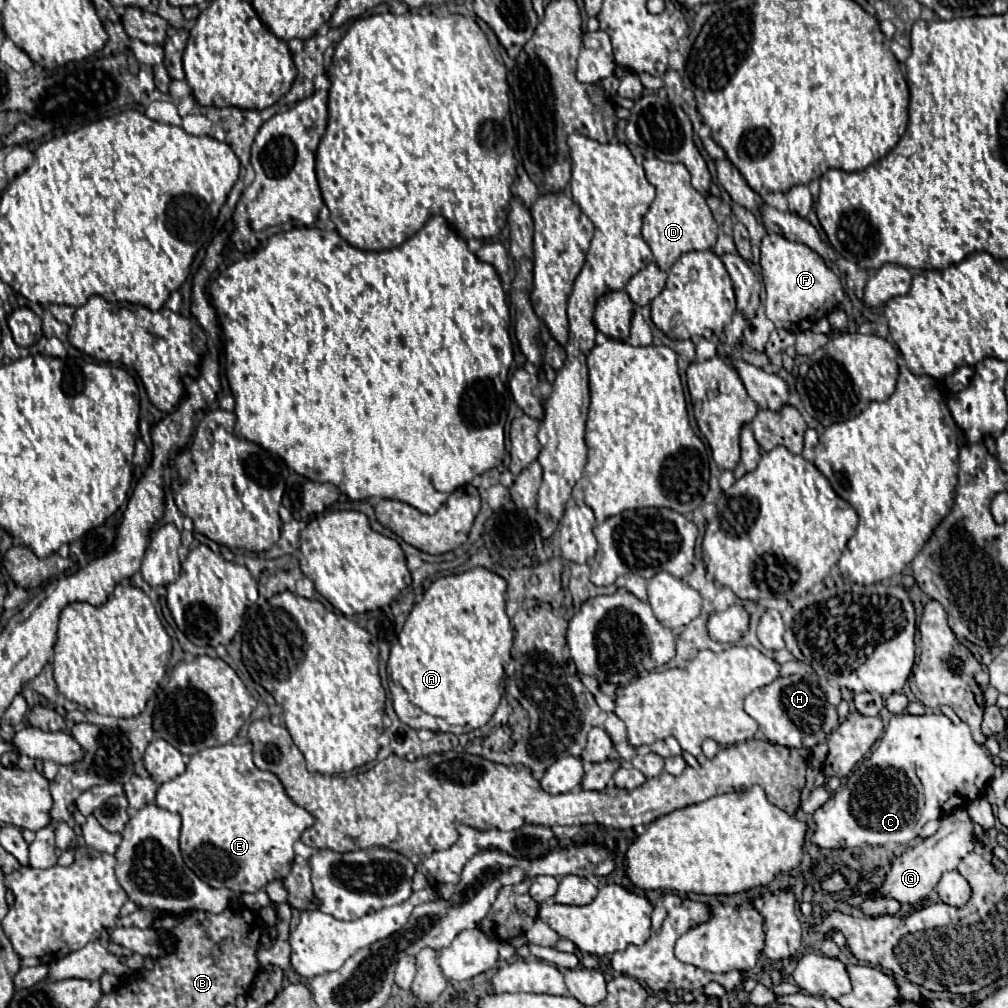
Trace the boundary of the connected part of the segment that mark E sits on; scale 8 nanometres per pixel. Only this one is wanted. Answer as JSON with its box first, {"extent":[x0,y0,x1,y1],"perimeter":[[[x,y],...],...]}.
{"extent":[154,743,314,893],"perimeter":[[[226,743],[194,753],[180,777],[158,787],[154,803],[182,817],[180,851],[184,863],[210,887],[228,887],[234,893],[254,893],[270,881],[282,879],[282,875],[290,871],[294,843],[300,839],[302,831],[314,823],[314,817],[284,793],[284,787],[274,773],[258,771],[258,767],[254,767],[250,743]]]}

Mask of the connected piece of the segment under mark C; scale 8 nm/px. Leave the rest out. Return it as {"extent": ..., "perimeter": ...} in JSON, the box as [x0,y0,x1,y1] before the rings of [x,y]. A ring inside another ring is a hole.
{"extent":[812,713,994,849],"perimeter":[[[942,713],[894,715],[878,741],[872,755],[852,771],[846,785],[830,795],[830,799],[818,807],[812,815],[814,833],[812,843],[822,849],[860,847],[860,845],[886,845],[886,843],[910,843],[926,821],[940,819],[956,807],[966,807],[980,793],[984,793],[988,779],[994,773],[990,755],[972,739],[966,723],[952,725]]]}

